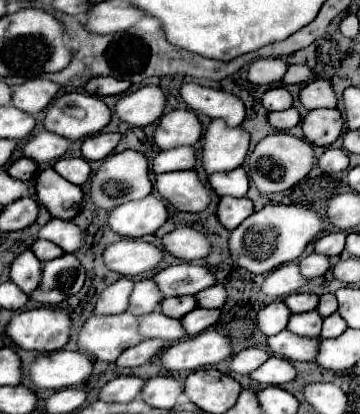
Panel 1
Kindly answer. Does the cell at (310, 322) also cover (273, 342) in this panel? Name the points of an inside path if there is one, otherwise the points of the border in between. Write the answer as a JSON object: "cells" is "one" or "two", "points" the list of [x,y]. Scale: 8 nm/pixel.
{"cells":"two","points":[[286,329],[288,329],[292,334],[295,334],[296,336],[302,338],[320,337]]}

